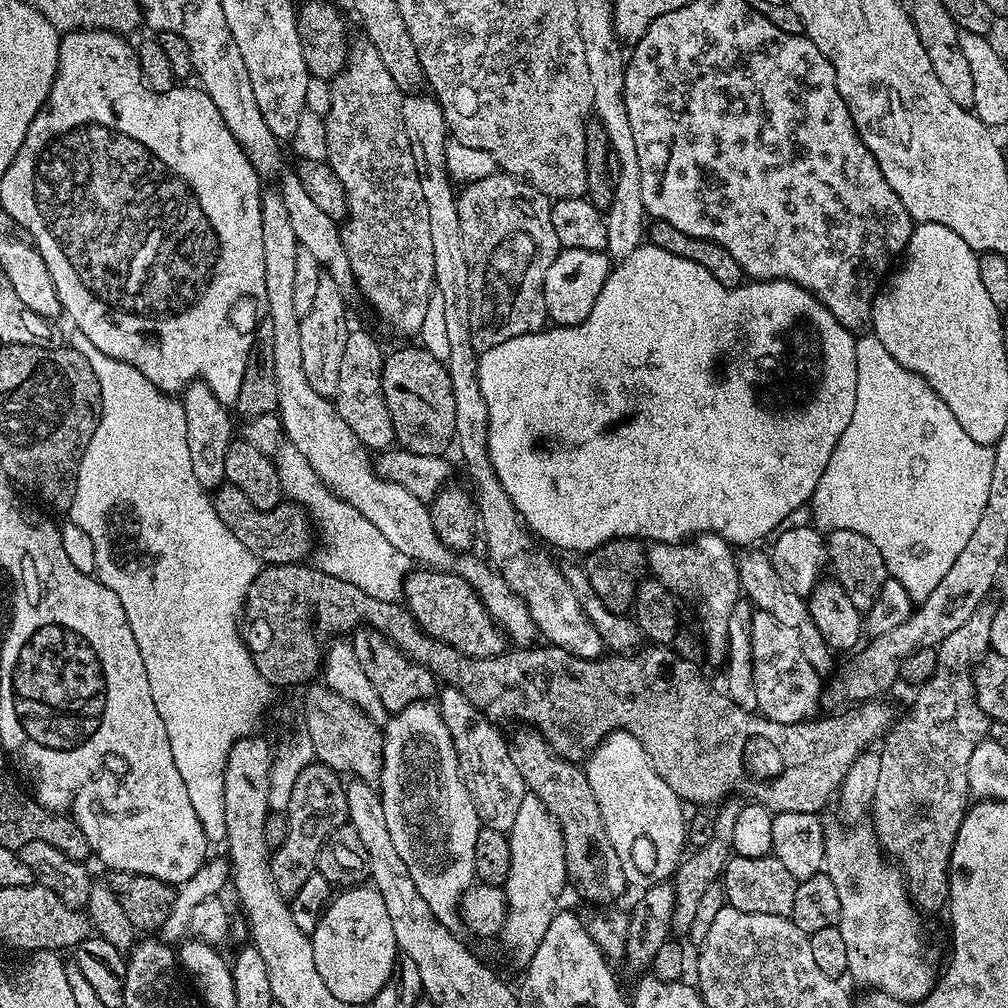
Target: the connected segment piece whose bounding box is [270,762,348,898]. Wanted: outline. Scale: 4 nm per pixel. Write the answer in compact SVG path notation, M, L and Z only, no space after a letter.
M319 762L307 764L294 782L286 813L286 838L283 839L282 846L271 853L270 863L274 886L278 886L285 898L291 898L302 890L306 878L317 871L318 850L322 850L329 834L338 826L348 823L348 803L341 773Z

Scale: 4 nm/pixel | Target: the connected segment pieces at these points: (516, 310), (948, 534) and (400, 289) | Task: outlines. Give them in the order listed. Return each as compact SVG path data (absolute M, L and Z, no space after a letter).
M495 174L465 183L456 197L458 222L462 226L462 246L470 270L470 338L477 353L490 350L510 338L541 331L548 320L544 301L544 279L550 262L561 252L552 221L553 201L524 180Z
M875 334L861 335L856 341L854 415L850 418L850 426L846 426L846 430L842 430L842 438L838 438L838 446L834 446L832 460L826 462L826 470L822 470L822 478L818 478L818 486L810 501L811 527L817 528L822 534L834 530L854 530L858 534L870 538L870 542L874 542L874 546L878 546L878 554L882 554L882 558L886 562L889 577L902 582L902 586L908 591L908 597L913 602L924 601L930 592L938 586L938 582L942 582L946 572L954 566L955 559L974 533L978 520L982 518L990 491L992 453L993 449L989 445L974 442L974 438L970 438L970 434L966 434L966 430L962 430L962 426L958 426L958 418L954 418L954 414L950 414L950 406L946 406L946 402L942 402L934 394L934 390L924 379L915 376L894 358L890 358L886 346L882 346L882 342L878 342Z
M367 38L353 39L348 50L348 61L344 63L344 69L333 76L330 90L330 106L327 115L323 117L326 132L326 150L328 155L326 162L338 174L338 182L342 182L342 190L346 190L346 202L348 203L348 215L340 228L342 246L346 250L346 258L350 260L350 270L354 281L355 291L360 291L368 299L368 304L393 328L396 332L419 333L426 318L428 303L434 297L434 246L430 242L430 214L426 210L426 198L422 198L422 182L418 174L418 166L414 162L414 154L410 150L410 138L406 138L406 130L402 122L402 102L405 93L400 91L394 78L390 78L390 70L386 70L386 62L382 62L381 55Z

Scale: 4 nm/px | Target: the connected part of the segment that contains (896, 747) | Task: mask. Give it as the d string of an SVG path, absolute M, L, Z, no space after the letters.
M981 606L974 610L964 626L946 636L936 648L934 674L915 689L912 720L897 719L883 737L878 770L878 790L870 809L870 821L876 827L879 847L902 869L908 885L908 895L921 913L936 912L945 907L948 898L948 863L958 838L964 816L970 807L970 758L978 742L989 739L988 715L978 706L972 681L972 670L989 655L992 608Z

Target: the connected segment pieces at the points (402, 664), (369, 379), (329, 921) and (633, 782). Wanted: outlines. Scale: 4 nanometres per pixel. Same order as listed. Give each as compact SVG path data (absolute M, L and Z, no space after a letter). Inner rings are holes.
M361 626L351 633L350 643L358 663L366 673L366 678L370 678L378 698L382 698L382 706L390 714L401 712L406 706L417 702L431 701L437 695L438 680L432 675L428 666L414 662L382 633L375 632L367 626Z
M349 331L346 350L342 350L342 370L338 370L338 390L334 397L336 413L350 426L365 449L388 450L393 447L396 435L390 418L390 410L380 388L380 365L382 351L368 332Z
M352 886L335 897L324 910L318 926L310 933L314 946L314 966L326 982L326 990L342 1002L367 1005L386 986L396 964L398 949L394 926L386 902L371 886ZM365 887L365 888L364 888ZM340 896L340 897L339 897Z
M619 730L608 733L604 741L593 748L587 757L586 775L590 790L594 790L594 802L598 802L598 814L602 814L602 826L606 826L606 838L610 838L614 854L618 854L618 862L622 862L622 874L628 879L629 885L637 884L637 889L643 890L651 884L667 881L682 861L680 851L686 839L685 805L674 794L674 790L666 786L638 738Z

